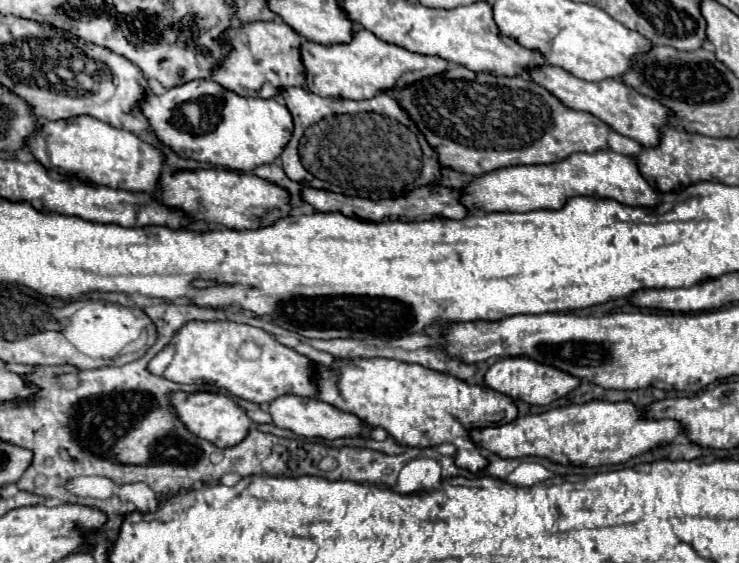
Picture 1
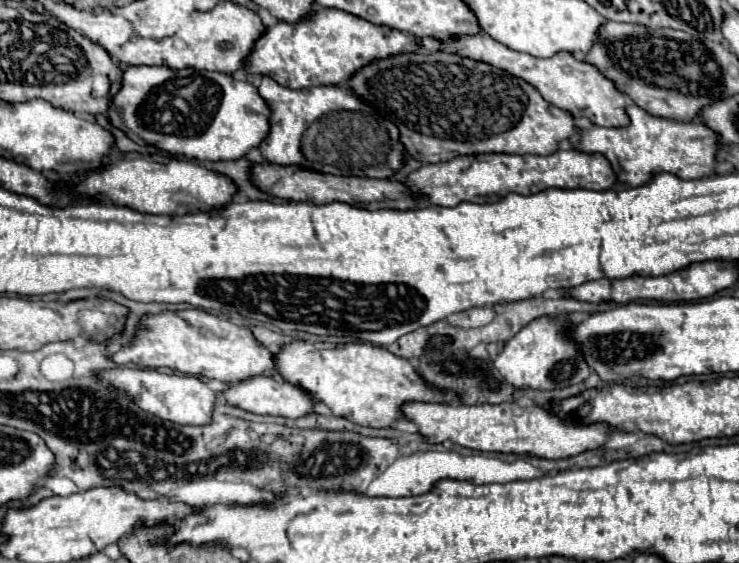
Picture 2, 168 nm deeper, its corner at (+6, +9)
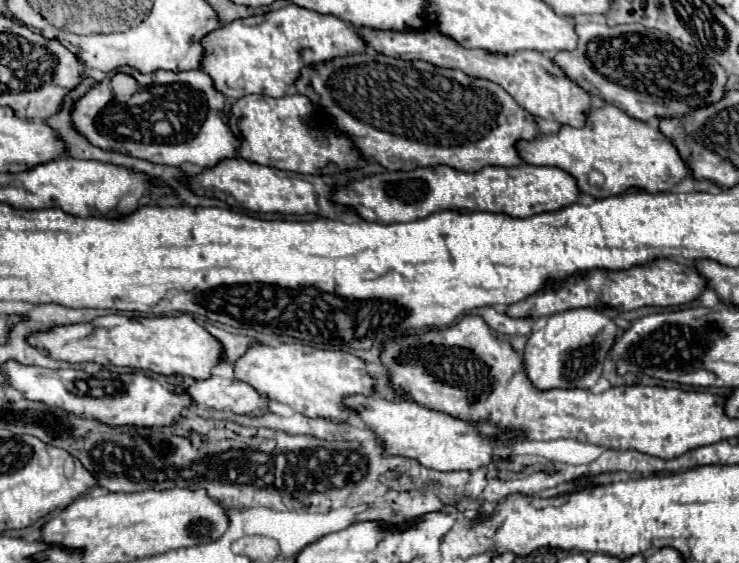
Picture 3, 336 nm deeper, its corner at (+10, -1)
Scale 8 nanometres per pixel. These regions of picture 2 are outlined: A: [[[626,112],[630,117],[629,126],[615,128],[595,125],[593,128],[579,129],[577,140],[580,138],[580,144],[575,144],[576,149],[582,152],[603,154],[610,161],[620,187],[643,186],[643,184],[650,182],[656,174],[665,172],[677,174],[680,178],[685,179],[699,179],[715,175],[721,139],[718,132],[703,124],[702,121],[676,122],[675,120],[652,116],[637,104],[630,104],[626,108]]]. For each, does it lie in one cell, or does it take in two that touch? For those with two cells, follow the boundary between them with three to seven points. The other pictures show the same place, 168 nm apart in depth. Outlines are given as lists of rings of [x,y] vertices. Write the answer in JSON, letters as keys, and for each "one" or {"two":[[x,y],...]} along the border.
{"A":"one"}

